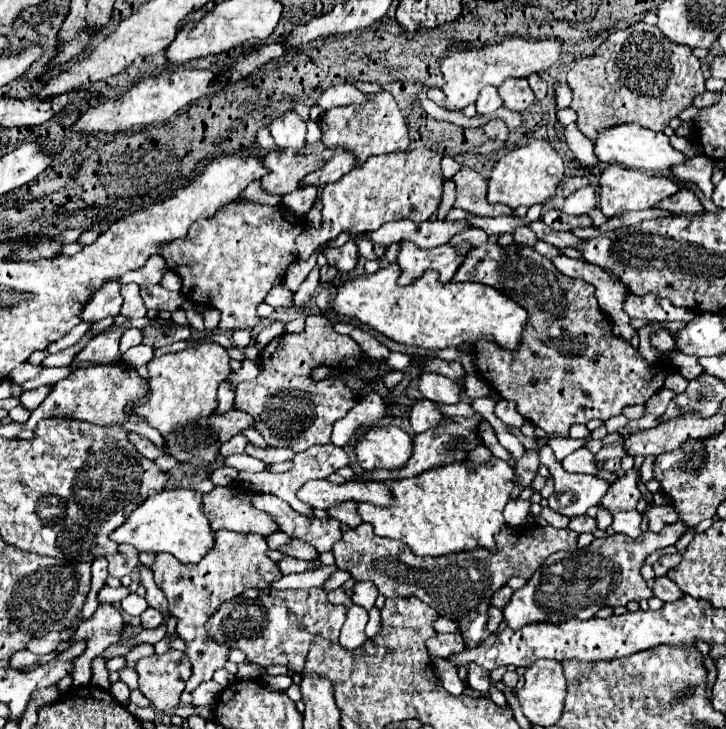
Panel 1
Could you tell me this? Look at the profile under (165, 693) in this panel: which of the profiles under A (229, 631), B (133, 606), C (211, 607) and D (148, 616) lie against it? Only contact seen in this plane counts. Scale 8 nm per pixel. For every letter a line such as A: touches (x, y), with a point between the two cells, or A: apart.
A: apart
B: apart
C: touches (190, 667)
D: apart

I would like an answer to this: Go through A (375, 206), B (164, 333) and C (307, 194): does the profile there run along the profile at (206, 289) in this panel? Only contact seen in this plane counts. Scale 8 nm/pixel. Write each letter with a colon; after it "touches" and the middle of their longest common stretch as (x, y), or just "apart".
A: touches (296, 244)
B: apart
C: touches (291, 210)

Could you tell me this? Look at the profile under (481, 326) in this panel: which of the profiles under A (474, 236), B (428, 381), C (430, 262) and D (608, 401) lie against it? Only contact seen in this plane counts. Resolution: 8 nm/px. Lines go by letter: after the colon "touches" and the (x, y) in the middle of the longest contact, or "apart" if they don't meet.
A: apart
B: apart
C: touches (419, 276)
D: touches (511, 300)

